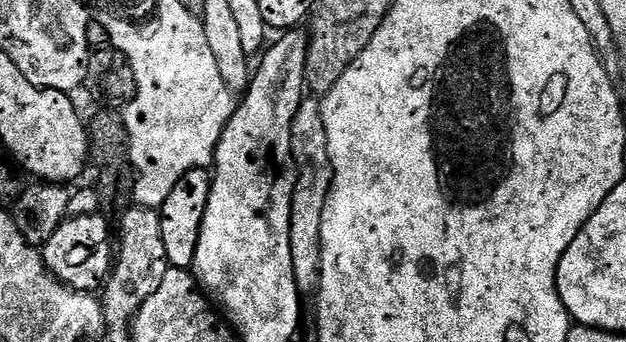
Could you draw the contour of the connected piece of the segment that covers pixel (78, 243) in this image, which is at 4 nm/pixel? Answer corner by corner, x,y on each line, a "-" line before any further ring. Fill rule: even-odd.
103,214
74,216
64,220
42,245
44,264
55,279
76,291
96,293
112,274
114,262
114,235
108,232
109,220

